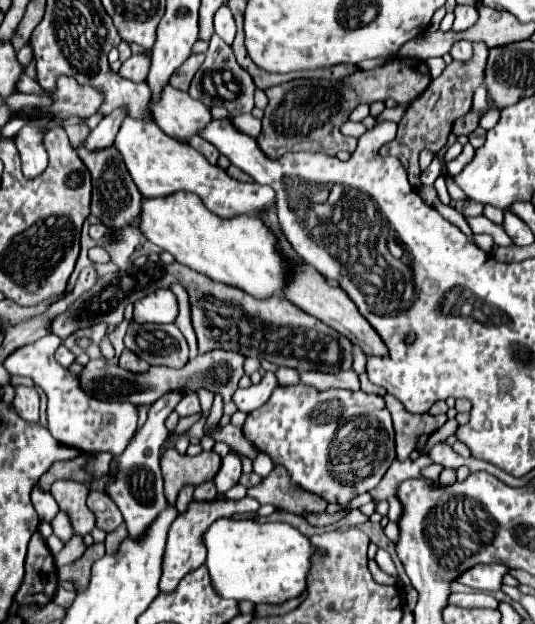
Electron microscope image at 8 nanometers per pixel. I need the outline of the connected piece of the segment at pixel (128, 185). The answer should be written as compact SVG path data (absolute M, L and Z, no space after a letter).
M83 144L77 146L79 158L85 162L85 166L91 172L93 178L93 200L91 200L91 214L101 218L105 226L111 228L127 228L131 220L141 212L141 194L137 186L133 184L133 178L129 178L129 170L125 170L125 162L121 162L121 154L117 154L115 146L109 146L109 150L85 150Z

